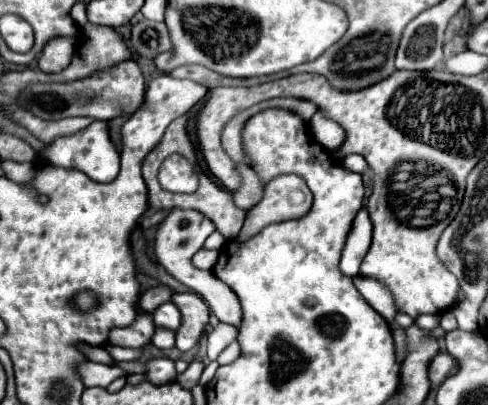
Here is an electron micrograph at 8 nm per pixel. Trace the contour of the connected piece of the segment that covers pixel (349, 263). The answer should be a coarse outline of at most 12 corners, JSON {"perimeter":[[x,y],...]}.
{"perimeter":[[361,208],[343,248],[341,272],[357,276],[369,246],[371,220]]}

